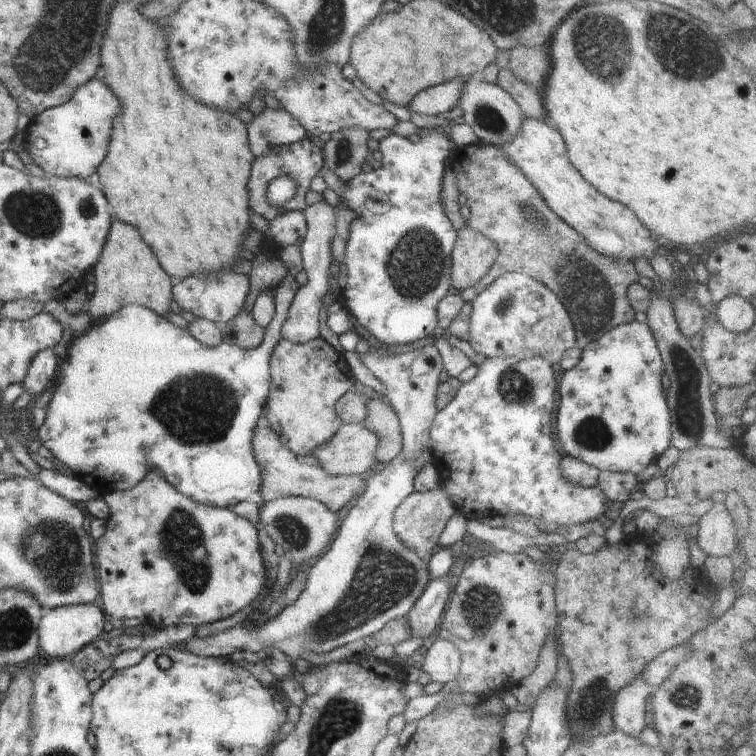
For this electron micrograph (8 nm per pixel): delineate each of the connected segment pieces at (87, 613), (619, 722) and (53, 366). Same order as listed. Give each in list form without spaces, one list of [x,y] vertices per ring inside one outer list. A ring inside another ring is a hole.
[[[94,603],[44,609],[38,628],[40,651],[47,659],[69,659],[94,640],[101,638],[103,631],[104,614]]]
[[[642,679],[618,690],[612,704],[612,722],[617,730],[639,738],[646,728],[645,707],[652,691],[650,684]]]
[[[54,349],[38,352],[24,378],[24,391],[32,396],[42,395],[56,378],[59,365],[60,358],[54,353]]]

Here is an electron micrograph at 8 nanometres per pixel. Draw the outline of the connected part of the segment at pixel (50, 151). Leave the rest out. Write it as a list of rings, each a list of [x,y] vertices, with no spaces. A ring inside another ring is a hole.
[[[99,72],[84,86],[74,90],[74,97],[65,104],[44,110],[31,118],[25,129],[26,148],[21,150],[26,161],[38,164],[46,174],[57,176],[76,176],[88,178],[97,172],[106,158],[110,146],[110,134],[114,118],[124,112],[118,96],[102,82],[103,73]]]

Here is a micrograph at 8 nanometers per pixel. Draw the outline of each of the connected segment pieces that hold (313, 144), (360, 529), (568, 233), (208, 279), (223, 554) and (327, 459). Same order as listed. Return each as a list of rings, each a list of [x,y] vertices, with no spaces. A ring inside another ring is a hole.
[[[305,137],[301,142],[294,142],[290,145],[276,146],[275,149],[270,150],[270,154],[256,156],[252,164],[248,182],[251,213],[272,222],[274,218],[278,218],[278,216],[284,214],[284,212],[303,212],[307,208],[306,194],[311,190],[311,181],[319,175],[323,165],[321,144],[312,137]],[[276,176],[292,176],[294,182],[298,184],[294,198],[288,200],[288,202],[286,202],[284,206],[280,206],[280,208],[268,204],[268,200],[266,200],[266,188],[268,188],[270,180],[274,180]]]
[[[430,448],[416,458],[398,454],[380,472],[368,474],[366,488],[340,522],[334,542],[307,570],[304,591],[274,620],[250,628],[241,623],[210,638],[194,636],[181,644],[185,652],[229,658],[234,652],[248,651],[256,658],[262,648],[274,646],[294,661],[306,652],[326,654],[349,642],[366,639],[388,622],[407,616],[427,588],[430,576],[426,560],[394,532],[394,514],[402,500],[415,492],[414,479],[428,462],[432,462]]]
[[[480,143],[456,148],[448,158],[448,166],[454,172],[459,193],[465,195],[470,209],[467,227],[476,230],[479,234],[484,234],[486,238],[494,242],[495,246],[498,246],[494,265],[478,282],[476,292],[480,293],[485,290],[507,272],[525,273],[552,290],[554,296],[562,302],[575,329],[575,347],[582,350],[590,342],[601,338],[608,330],[635,320],[635,311],[627,298],[629,286],[640,279],[635,264],[620,262],[616,258],[608,258],[595,252],[574,228],[568,226],[562,218],[550,210],[542,194],[536,190],[536,186],[526,178],[526,174],[522,174],[522,170],[518,170],[518,166],[506,154],[502,154],[502,150]]]
[[[220,270],[218,275],[212,276],[188,276],[180,280],[172,288],[173,300],[186,312],[190,312],[194,317],[204,318],[214,322],[218,326],[226,325],[232,318],[238,315],[246,302],[250,289],[249,276],[236,274],[229,270]]]
[[[151,470],[150,474],[146,474],[146,478],[134,488],[105,492],[102,498],[110,510],[110,517],[106,520],[106,532],[100,539],[93,540],[93,543],[100,598],[104,603],[105,614],[108,616],[116,620],[136,618],[141,624],[152,625],[157,630],[182,624],[187,626],[206,625],[218,622],[218,620],[226,620],[237,613],[243,614],[246,606],[252,604],[258,598],[258,594],[262,592],[262,588],[266,584],[265,563],[260,551],[257,528],[248,519],[238,516],[232,508],[204,505],[183,496],[162,478],[162,474],[158,470]]]
[[[344,423],[342,428],[334,434],[334,438],[330,438],[330,442],[324,442],[322,446],[314,448],[313,456],[328,474],[360,475],[376,462],[376,450],[379,442],[379,435],[370,432],[364,423]]]

